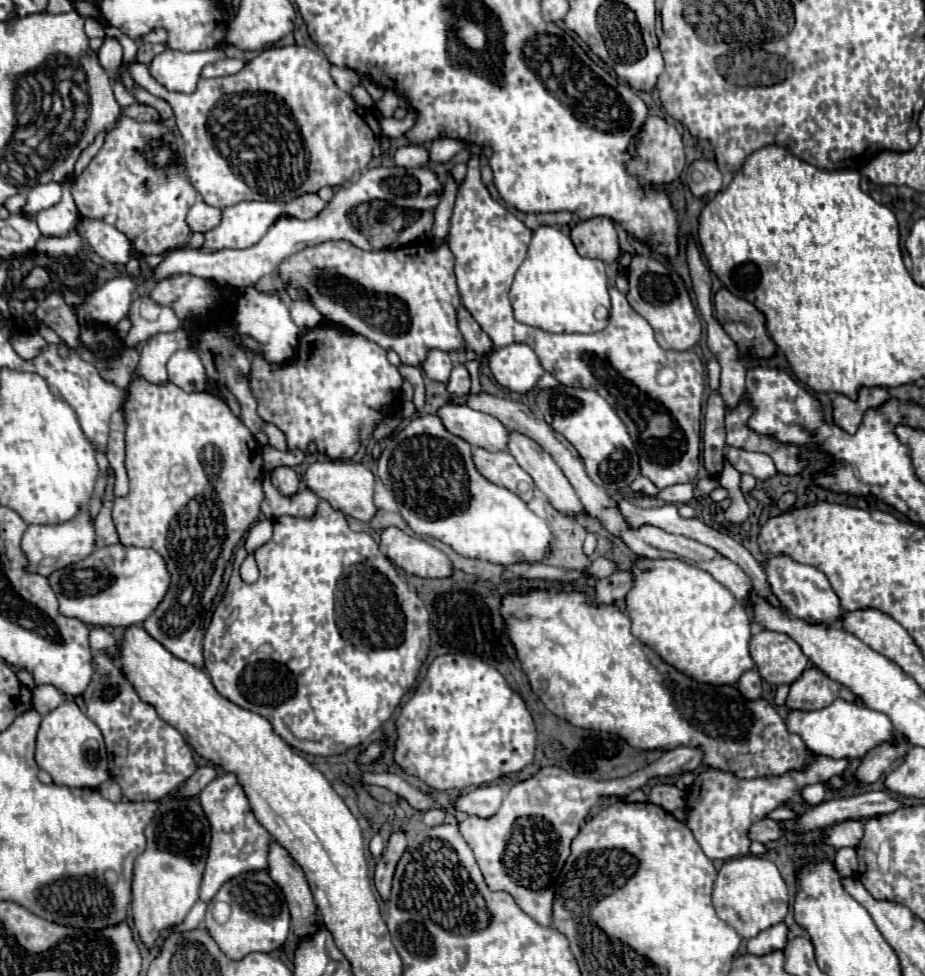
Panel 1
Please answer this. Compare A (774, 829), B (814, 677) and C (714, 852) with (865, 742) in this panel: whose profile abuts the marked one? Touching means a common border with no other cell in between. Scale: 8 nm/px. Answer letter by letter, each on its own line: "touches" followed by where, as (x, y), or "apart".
A: apart
B: touches (824, 706)
C: touches (831, 756)

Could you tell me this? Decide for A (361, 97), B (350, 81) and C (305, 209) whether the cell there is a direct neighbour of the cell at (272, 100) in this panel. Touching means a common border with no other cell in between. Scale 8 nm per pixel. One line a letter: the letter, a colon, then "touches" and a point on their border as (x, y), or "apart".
A: touches (358, 104)
B: touches (337, 84)
C: touches (299, 195)

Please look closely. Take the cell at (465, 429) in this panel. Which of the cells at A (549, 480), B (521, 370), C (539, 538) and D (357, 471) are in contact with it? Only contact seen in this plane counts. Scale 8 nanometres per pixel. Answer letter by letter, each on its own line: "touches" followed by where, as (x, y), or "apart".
A: touches (508, 440)
B: apart
C: touches (452, 432)
D: apart

